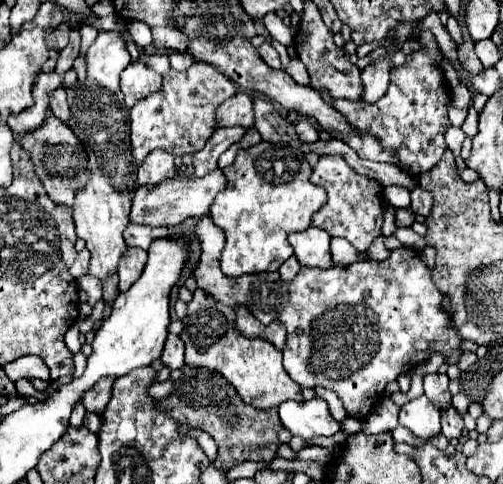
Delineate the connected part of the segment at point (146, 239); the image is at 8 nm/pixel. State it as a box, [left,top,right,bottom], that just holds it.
[123,223,169,249]

